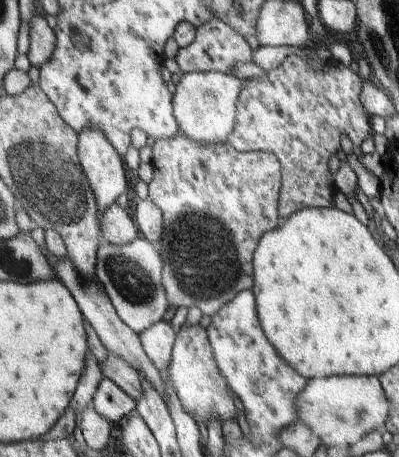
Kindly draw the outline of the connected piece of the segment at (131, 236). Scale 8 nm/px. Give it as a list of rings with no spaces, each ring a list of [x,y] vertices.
[[[112,203],[104,209],[101,226],[103,240],[118,246],[131,243],[140,232],[131,215],[119,203]]]

